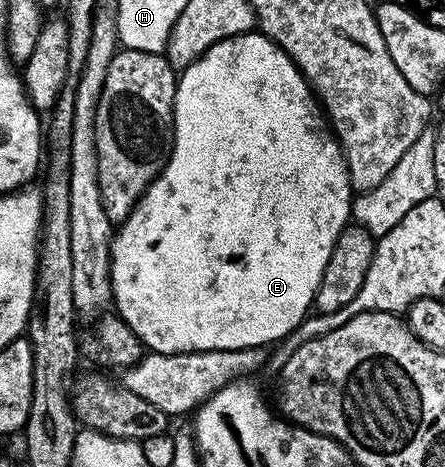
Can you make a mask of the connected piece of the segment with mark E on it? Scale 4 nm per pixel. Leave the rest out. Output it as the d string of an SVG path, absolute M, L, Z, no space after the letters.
M260 31L240 33L238 37L228 37L211 46L202 57L192 61L180 74L177 82L177 94L175 95L175 107L173 108L173 150L169 152L169 159L165 162L165 168L161 170L161 176L153 180L147 187L147 191L134 205L131 215L126 221L120 222L119 228L113 235L113 246L111 247L111 287L113 288L112 304L117 305L116 312L122 321L131 327L133 334L141 340L146 350L155 353L202 353L206 349L246 349L247 347L269 347L274 343L284 340L288 333L310 312L311 306L317 299L317 288L323 279L323 271L327 267L327 259L331 259L331 251L335 247L335 239L344 231L346 225L350 224L353 212L353 201L355 190L341 145L305 77L297 70L297 64L280 49L275 42Z

